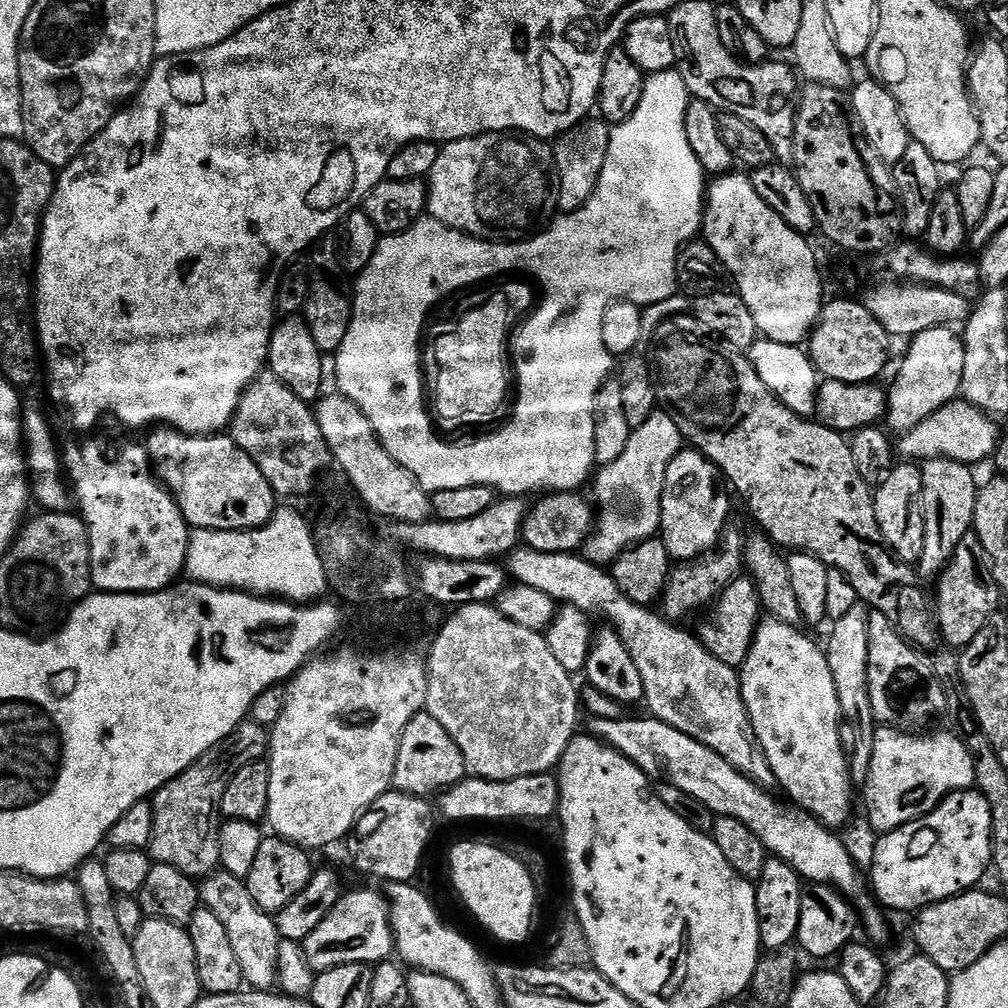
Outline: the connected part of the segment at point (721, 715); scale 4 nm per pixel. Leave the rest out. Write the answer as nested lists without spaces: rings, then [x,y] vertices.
[[[518,546],[506,557],[506,571],[515,583],[542,590],[542,594],[550,594],[550,598],[561,605],[605,616],[608,619],[605,621],[622,638],[626,650],[630,650],[638,674],[642,674],[643,703],[648,704],[652,711],[649,713],[655,719],[682,730],[682,734],[690,734],[690,738],[702,742],[702,746],[710,746],[710,750],[726,758],[734,770],[746,774],[763,788],[777,787],[774,770],[770,770],[762,746],[756,743],[737,669],[726,666],[726,662],[718,662],[693,633],[691,636],[683,632],[680,629],[683,627],[651,607],[630,602],[630,598],[618,590],[618,582],[614,582],[611,571],[574,552],[542,554]]]

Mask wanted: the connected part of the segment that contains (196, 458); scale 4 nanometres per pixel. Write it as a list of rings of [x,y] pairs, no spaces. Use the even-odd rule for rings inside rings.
[[[160,426],[149,431],[147,436],[148,461],[152,463],[152,470],[156,473],[157,480],[176,499],[186,522],[193,529],[216,528],[219,532],[238,532],[249,528],[263,528],[272,521],[278,507],[278,497],[272,491],[270,482],[262,478],[262,470],[254,466],[250,454],[239,448],[231,435],[189,436],[187,432]]]

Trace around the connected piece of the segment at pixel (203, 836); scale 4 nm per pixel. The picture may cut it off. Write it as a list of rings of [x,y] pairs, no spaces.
[[[239,724],[221,744],[214,745],[198,762],[156,791],[151,797],[154,830],[146,849],[155,863],[174,866],[174,870],[182,870],[182,874],[193,878],[211,876],[220,868],[218,834],[222,823],[222,794],[226,794],[230,778],[234,778],[242,766],[267,757],[269,739],[269,729],[261,724]]]

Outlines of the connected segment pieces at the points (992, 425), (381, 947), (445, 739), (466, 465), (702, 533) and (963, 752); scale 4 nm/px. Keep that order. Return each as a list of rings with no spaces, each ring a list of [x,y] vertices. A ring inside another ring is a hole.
[[[963,398],[950,401],[946,406],[934,410],[930,418],[922,418],[918,426],[903,433],[898,440],[898,452],[905,461],[923,462],[945,456],[948,460],[977,466],[983,460],[991,461],[996,455],[996,446],[1000,443],[1001,429],[996,429],[997,421],[978,410]]]
[[[345,891],[338,906],[326,914],[322,926],[303,942],[304,957],[316,972],[325,972],[334,966],[347,964],[377,965],[389,959],[394,952],[392,917],[388,901],[376,892]]]
[[[427,710],[410,718],[410,726],[402,730],[392,788],[411,796],[432,798],[445,788],[454,787],[459,780],[465,779],[465,776],[462,750],[458,748],[458,744],[450,734],[446,734],[442,722],[438,722],[438,718],[431,716]]]
[[[679,71],[651,73],[644,81],[642,102],[638,102],[638,110],[634,110],[634,114],[630,114],[630,118],[626,122],[617,124],[612,128],[610,150],[606,154],[606,166],[602,166],[602,174],[598,178],[598,186],[594,190],[594,194],[579,210],[553,219],[539,234],[533,235],[523,242],[493,242],[475,236],[467,236],[465,232],[447,228],[445,224],[437,220],[421,218],[405,232],[400,232],[396,236],[383,237],[380,245],[376,247],[374,258],[370,258],[370,262],[364,267],[363,272],[355,277],[350,330],[346,330],[346,338],[342,342],[342,346],[334,353],[336,384],[340,387],[337,388],[339,395],[350,398],[350,402],[354,402],[358,406],[358,410],[362,410],[362,414],[366,414],[370,426],[378,434],[384,449],[398,463],[406,466],[406,470],[410,470],[410,474],[414,474],[414,478],[418,478],[420,485],[430,494],[442,490],[458,490],[466,486],[485,484],[488,488],[499,490],[509,497],[524,498],[527,497],[527,492],[537,491],[536,493],[539,493],[541,490],[575,492],[583,489],[584,483],[586,483],[585,485],[589,483],[596,464],[594,458],[594,434],[596,433],[594,430],[594,398],[598,394],[598,390],[613,375],[614,357],[608,353],[602,342],[602,314],[606,314],[606,306],[610,306],[613,300],[629,300],[632,304],[647,306],[647,304],[664,304],[672,295],[677,295],[676,260],[680,257],[681,248],[685,244],[695,241],[701,235],[704,226],[706,173],[698,162],[694,150],[690,150],[690,138],[686,138],[686,106],[689,99],[688,87],[684,79],[680,77]],[[512,264],[528,264],[528,268],[536,268],[538,278],[542,282],[548,283],[548,304],[543,304],[541,308],[535,309],[529,315],[532,317],[521,328],[519,325],[515,329],[510,340],[510,356],[514,361],[515,368],[514,404],[516,400],[512,421],[505,428],[497,427],[492,430],[497,430],[497,432],[489,431],[487,434],[481,435],[477,439],[481,439],[477,444],[447,444],[444,441],[447,439],[438,434],[434,427],[434,420],[424,420],[428,411],[425,408],[420,408],[420,376],[416,376],[416,332],[424,332],[420,328],[420,316],[425,316],[428,312],[433,311],[432,299],[438,298],[443,301],[451,292],[468,290],[468,280],[476,280],[476,276],[488,276],[488,272],[496,272],[500,268],[512,268]]]
[[[691,446],[685,447],[672,459],[670,466],[666,466],[660,532],[673,561],[695,560],[711,553],[719,545],[729,527],[728,500],[724,497],[720,484],[722,485],[722,480],[716,465]]]
[[[887,726],[877,727],[868,763],[868,778],[862,784],[868,824],[876,834],[893,832],[921,820],[953,792],[962,792],[975,785],[974,762],[964,741],[953,733],[951,736],[948,732],[935,732],[913,734]]]

